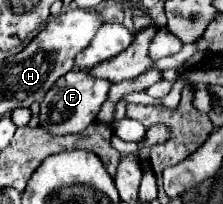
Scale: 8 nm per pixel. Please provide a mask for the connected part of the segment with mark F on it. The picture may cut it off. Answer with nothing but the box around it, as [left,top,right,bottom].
[40,70,110,136]

